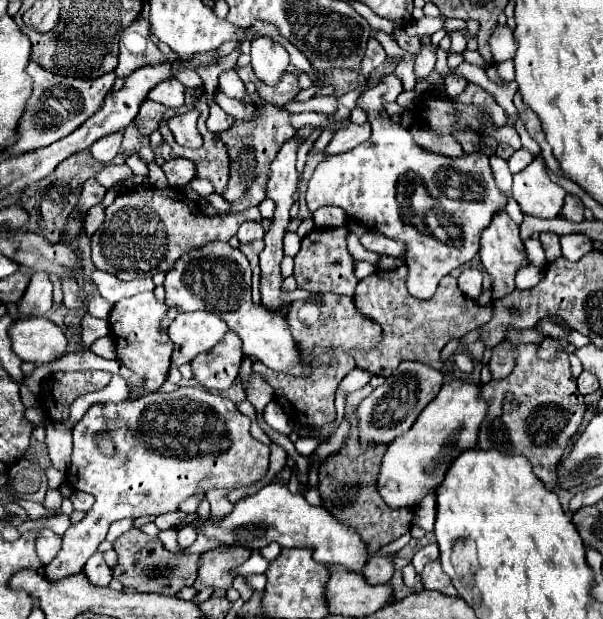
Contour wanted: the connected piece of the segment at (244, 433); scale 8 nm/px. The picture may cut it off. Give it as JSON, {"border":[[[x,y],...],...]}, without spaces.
{"border":[[[196,387],[120,403],[96,403],[72,433],[74,453],[68,483],[94,495],[96,501],[86,517],[64,533],[60,553],[44,569],[48,581],[80,573],[116,519],[164,515],[196,493],[246,487],[260,481],[270,463],[268,445],[250,435],[250,417],[238,413],[230,399]]]}

